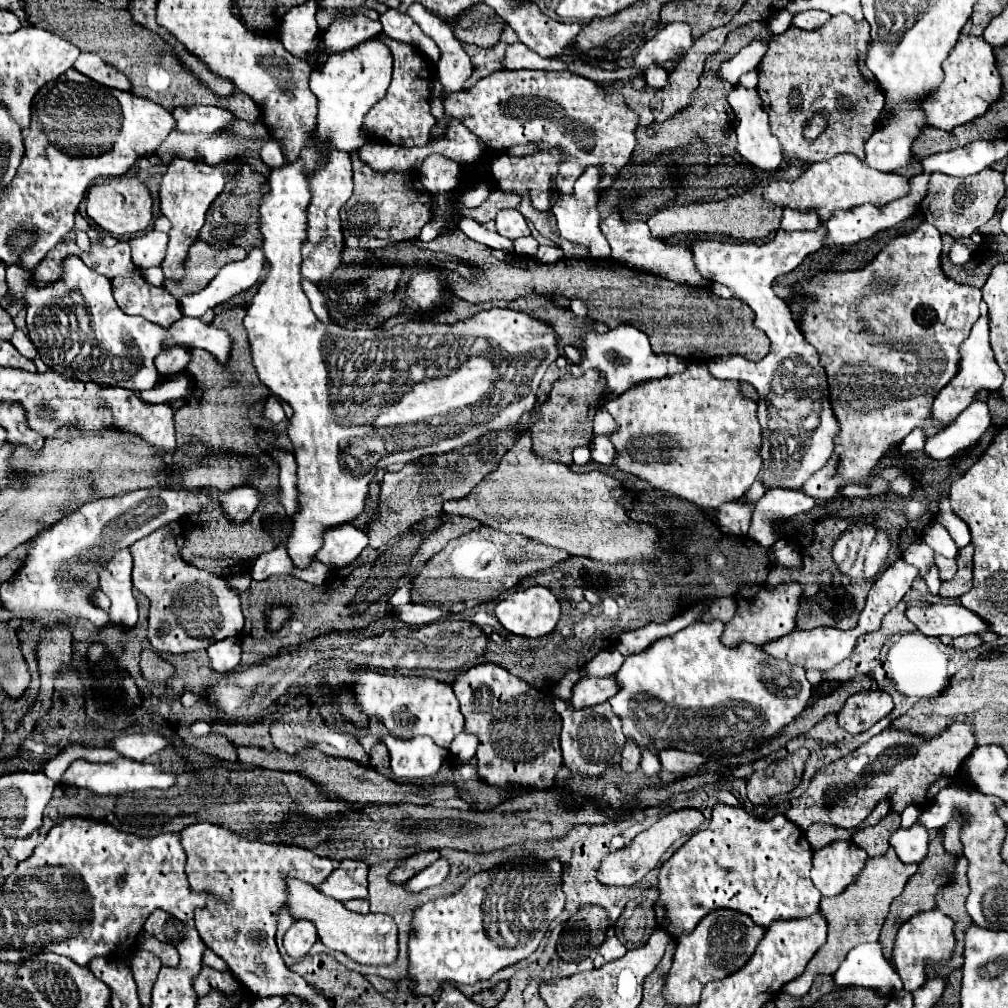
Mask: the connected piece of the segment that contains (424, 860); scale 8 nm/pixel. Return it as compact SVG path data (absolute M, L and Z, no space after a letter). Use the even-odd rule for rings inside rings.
M420 852L420 854L414 854L412 858L408 858L398 870L394 870L392 872L392 878L400 878L398 882L404 882L406 878L412 878L412 876L416 876L422 868L428 868L434 860L438 860L440 858L440 854L438 852Z

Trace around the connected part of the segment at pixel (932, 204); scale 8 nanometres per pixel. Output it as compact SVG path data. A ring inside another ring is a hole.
M986 168L980 174L966 178L954 178L934 172L928 182L928 194L920 202L918 210L932 226L938 228L940 234L950 234L952 238L970 238L980 226L984 226L994 216L994 210L1002 200L1004 192L1004 174L994 168Z

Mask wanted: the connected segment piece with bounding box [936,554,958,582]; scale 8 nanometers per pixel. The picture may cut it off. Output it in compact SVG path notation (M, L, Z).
M938 554L938 558L936 558L936 566L938 566L938 572L940 572L940 578L942 578L942 582L944 580L950 580L952 578L952 574L956 572L956 560L948 560L948 558L944 558L944 556L940 556Z

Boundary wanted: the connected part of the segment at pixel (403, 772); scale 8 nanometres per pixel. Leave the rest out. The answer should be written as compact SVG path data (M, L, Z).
M386 736L384 744L390 752L390 766L398 778L418 780L430 778L438 772L440 764L448 756L448 750L442 750L426 736L416 736L412 740L400 740Z

